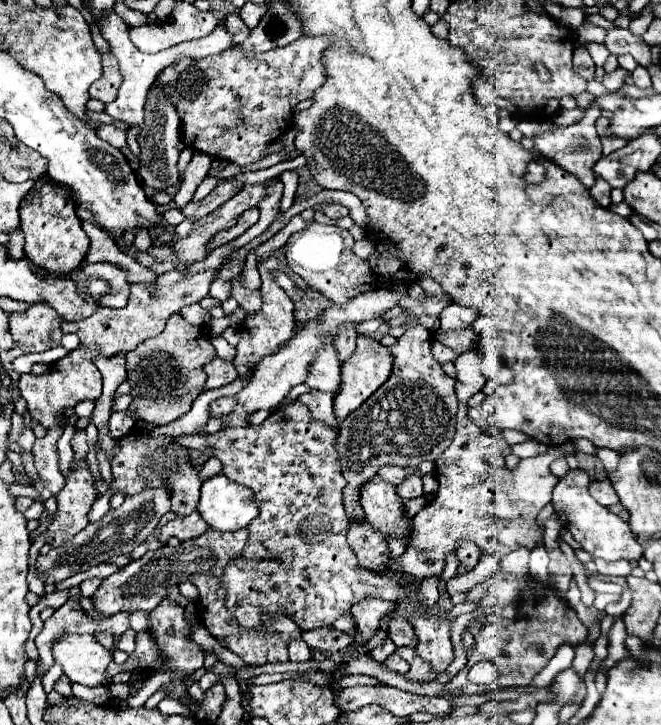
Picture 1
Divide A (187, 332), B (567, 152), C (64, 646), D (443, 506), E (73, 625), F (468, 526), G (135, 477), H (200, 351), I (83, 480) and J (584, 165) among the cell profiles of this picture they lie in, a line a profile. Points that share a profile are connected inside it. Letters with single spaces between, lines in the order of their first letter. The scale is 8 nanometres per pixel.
A H
B J
C
D F
E
G
I

